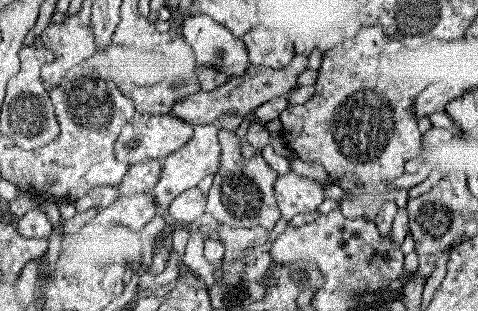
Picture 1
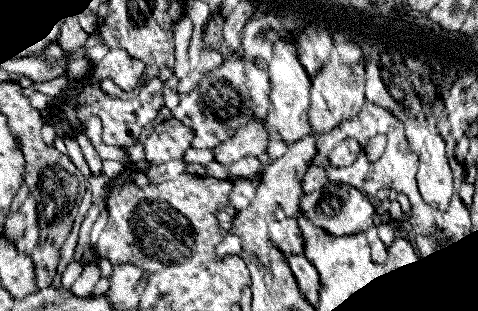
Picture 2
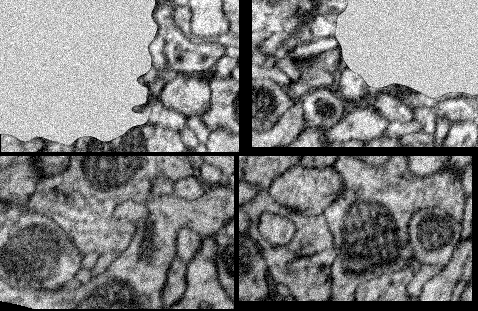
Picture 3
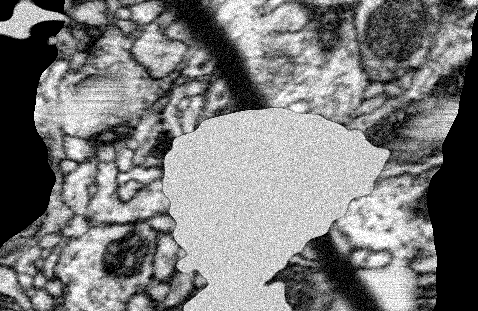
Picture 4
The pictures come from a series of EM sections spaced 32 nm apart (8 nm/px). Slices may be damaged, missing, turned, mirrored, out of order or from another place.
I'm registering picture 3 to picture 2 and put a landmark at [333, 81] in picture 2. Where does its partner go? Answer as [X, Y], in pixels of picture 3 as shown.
[312, 181]

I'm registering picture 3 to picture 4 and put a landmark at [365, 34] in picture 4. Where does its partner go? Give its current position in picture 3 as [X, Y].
[51, 228]

